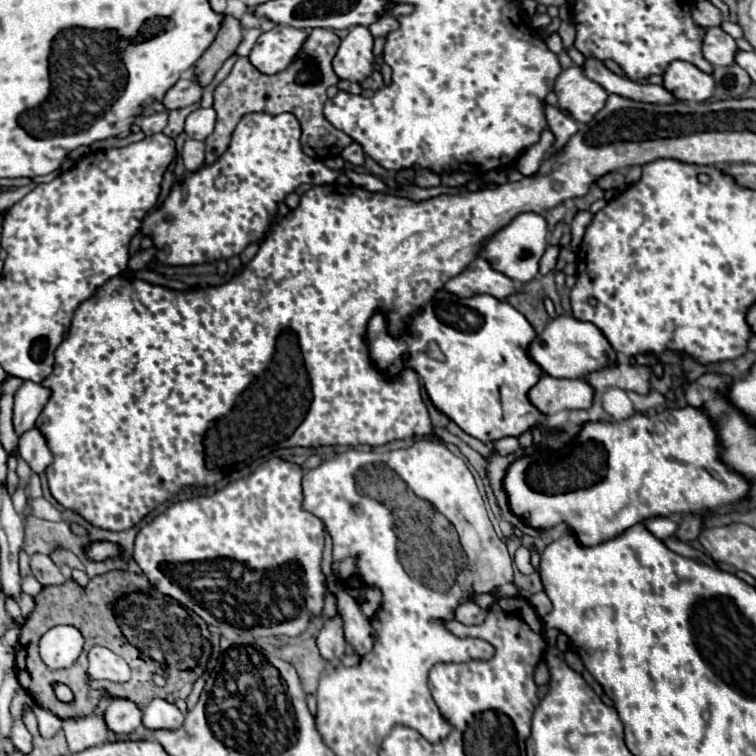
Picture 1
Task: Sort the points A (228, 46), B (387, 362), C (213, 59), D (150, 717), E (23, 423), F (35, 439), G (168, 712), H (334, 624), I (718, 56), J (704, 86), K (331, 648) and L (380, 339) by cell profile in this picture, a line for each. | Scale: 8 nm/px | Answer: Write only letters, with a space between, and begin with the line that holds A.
A C
B L
D G
E
F
H K
I
J

